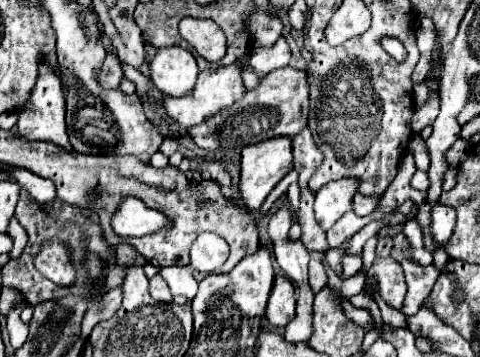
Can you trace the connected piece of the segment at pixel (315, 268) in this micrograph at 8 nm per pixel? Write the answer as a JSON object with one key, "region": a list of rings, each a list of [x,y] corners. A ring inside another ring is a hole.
{"region":[[[311,260],[309,262],[309,284],[311,284],[313,292],[321,290],[327,284],[327,274],[325,274],[325,268],[323,268],[321,260]]]}

